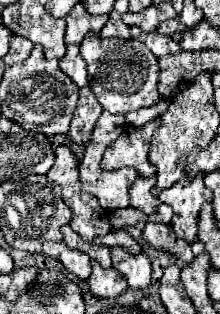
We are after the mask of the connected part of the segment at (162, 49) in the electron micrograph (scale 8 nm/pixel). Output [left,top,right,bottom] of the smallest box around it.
[132,27,182,57]

